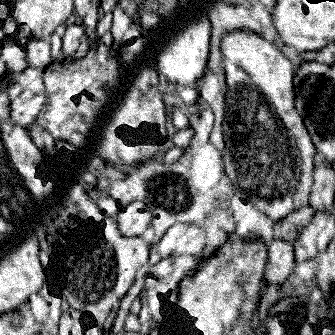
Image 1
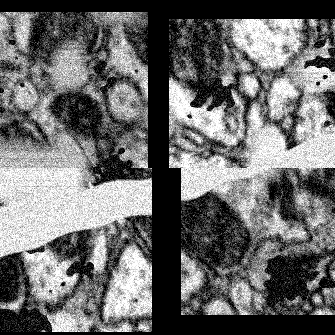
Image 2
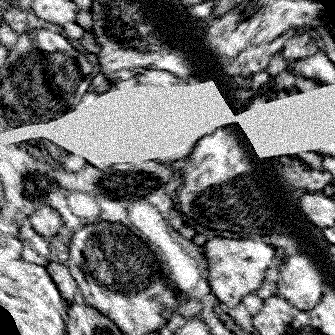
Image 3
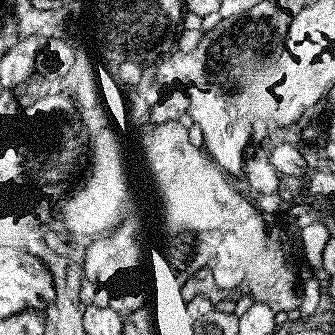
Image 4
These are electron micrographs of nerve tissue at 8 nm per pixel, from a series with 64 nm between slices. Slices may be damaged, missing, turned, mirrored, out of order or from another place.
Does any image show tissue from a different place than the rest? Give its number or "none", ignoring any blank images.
none

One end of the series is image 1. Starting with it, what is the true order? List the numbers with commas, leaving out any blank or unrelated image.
1, 2, 3, 4

